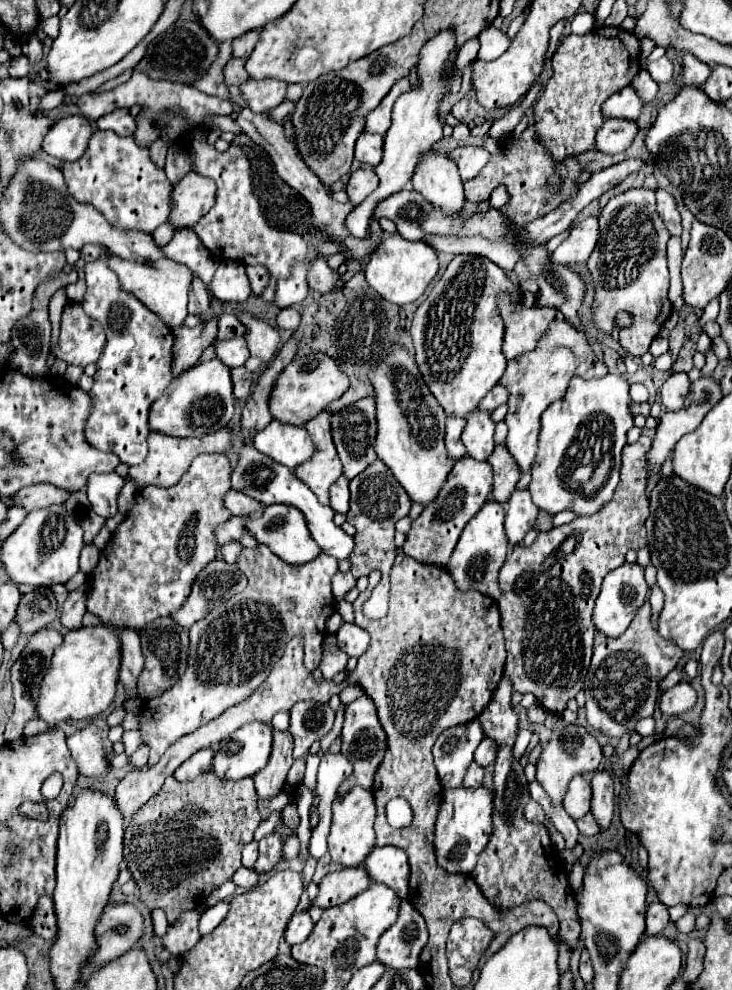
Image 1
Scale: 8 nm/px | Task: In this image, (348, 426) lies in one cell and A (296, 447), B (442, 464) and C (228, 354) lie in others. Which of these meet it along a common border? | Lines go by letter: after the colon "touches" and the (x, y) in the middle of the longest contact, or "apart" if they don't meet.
A: apart
B: touches (376, 428)
C: apart

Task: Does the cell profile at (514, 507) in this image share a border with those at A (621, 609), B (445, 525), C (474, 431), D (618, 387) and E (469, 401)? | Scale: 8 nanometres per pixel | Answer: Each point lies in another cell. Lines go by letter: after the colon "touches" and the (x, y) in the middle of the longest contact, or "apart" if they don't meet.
A: apart
B: apart
C: apart
D: touches (532, 500)
E: apart

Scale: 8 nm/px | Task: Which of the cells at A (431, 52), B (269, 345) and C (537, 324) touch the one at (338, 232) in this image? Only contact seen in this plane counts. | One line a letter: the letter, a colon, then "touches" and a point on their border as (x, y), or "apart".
A: touches (347, 229)
B: apart
C: apart

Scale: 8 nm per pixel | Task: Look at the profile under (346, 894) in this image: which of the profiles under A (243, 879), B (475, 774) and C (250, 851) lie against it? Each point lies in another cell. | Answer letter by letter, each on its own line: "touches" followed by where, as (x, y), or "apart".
A: apart
B: apart
C: apart

